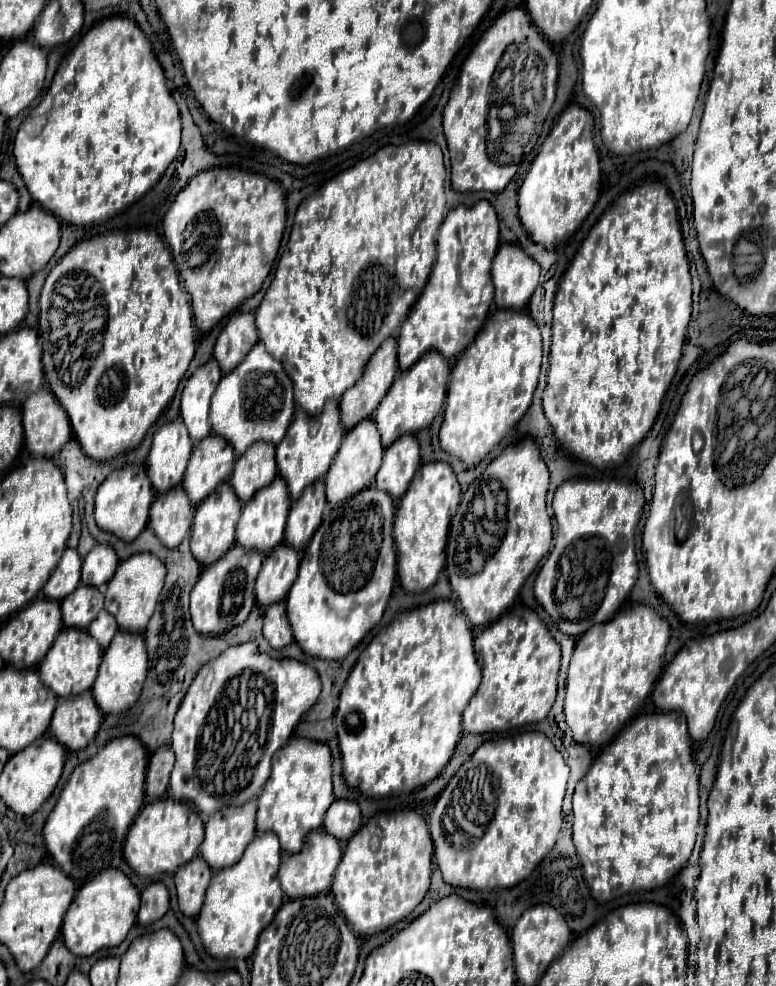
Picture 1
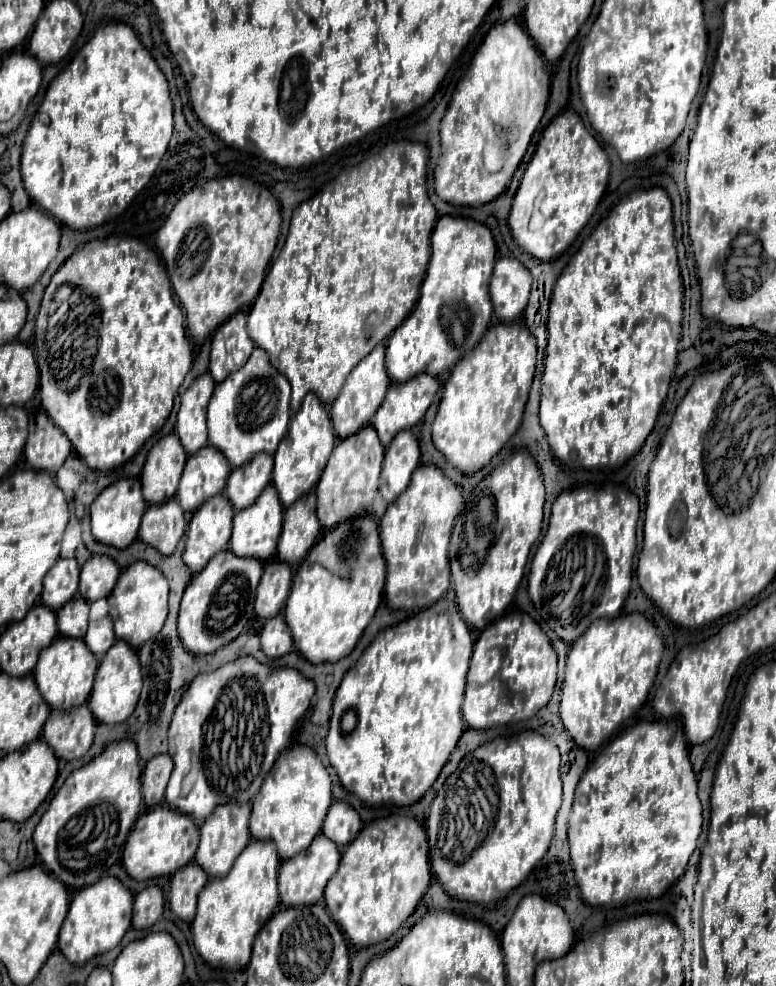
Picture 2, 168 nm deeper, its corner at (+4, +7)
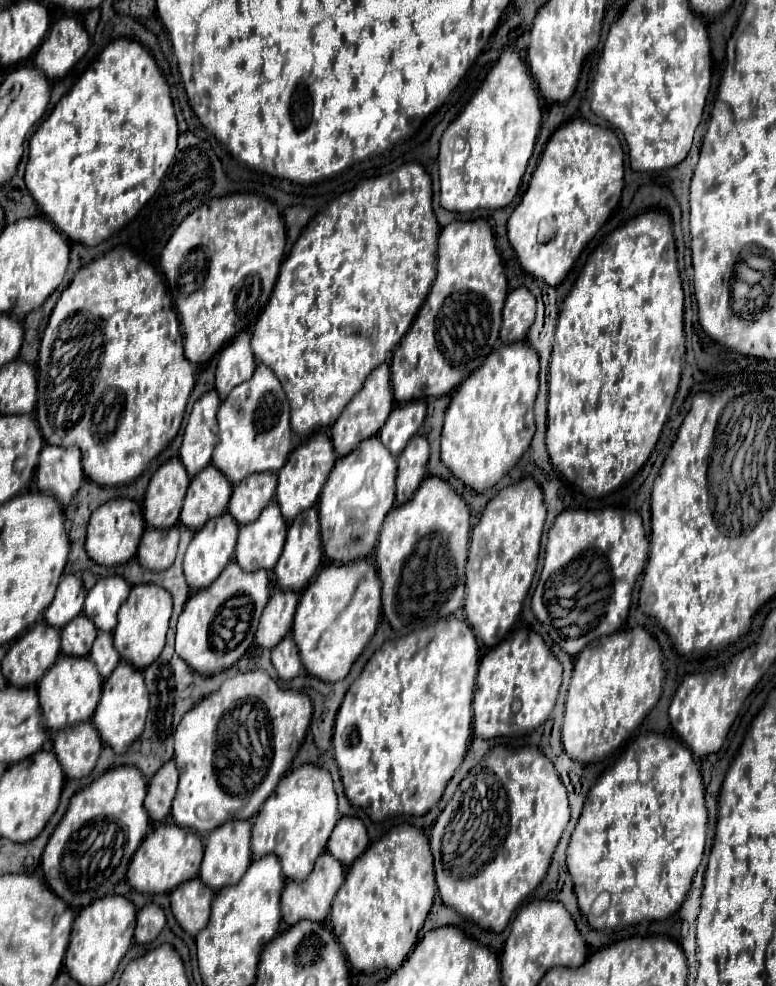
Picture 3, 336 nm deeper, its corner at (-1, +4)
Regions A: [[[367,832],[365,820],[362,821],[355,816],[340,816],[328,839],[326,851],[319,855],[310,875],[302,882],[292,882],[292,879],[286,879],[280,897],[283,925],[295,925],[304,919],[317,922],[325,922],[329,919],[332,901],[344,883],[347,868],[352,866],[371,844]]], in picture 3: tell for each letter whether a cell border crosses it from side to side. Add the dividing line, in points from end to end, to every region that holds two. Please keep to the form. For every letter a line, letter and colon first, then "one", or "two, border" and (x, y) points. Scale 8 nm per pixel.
A: two, border (326, 851), (328, 850), (346, 868)

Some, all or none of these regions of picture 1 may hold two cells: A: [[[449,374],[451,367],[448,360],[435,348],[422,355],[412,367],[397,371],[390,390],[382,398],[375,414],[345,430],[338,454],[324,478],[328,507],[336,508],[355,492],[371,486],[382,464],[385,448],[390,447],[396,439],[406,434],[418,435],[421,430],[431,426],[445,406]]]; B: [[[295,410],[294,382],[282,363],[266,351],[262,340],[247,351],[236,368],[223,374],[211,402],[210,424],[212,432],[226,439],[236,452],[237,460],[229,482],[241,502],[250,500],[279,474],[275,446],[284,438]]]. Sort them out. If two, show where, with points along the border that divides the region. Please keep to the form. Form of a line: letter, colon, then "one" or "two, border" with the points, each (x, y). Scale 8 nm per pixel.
A: two, border (372, 417), (381, 445), (384, 448)
B: two, border (275, 445), (272, 442), (257, 441), (237, 456)

